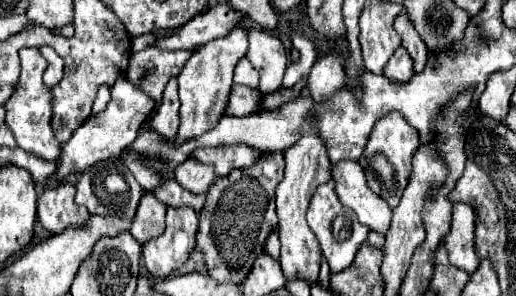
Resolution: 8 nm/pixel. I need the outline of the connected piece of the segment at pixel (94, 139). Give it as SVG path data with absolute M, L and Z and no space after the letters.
M120 76L116 80L116 84L112 86L112 100L106 106L106 110L100 112L98 118L90 116L74 132L74 136L68 140L68 144L62 146L60 158L56 162L58 170L56 170L54 182L64 182L64 180L70 180L72 176L76 178L80 172L84 172L84 168L96 164L98 160L106 160L110 156L120 156L120 152L126 150L136 140L136 132L138 132L140 124L144 124L148 120L148 114L152 112L152 108L154 108L154 100Z

